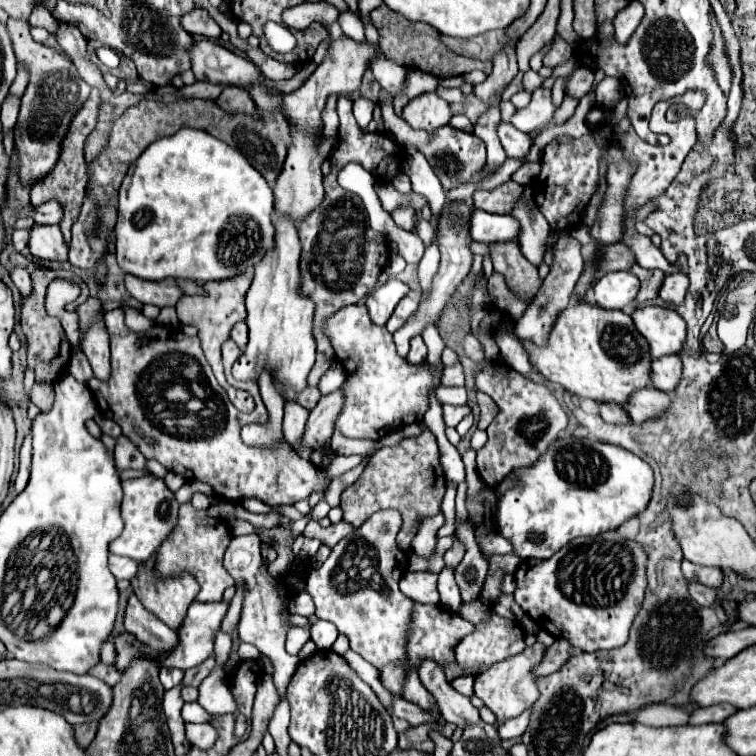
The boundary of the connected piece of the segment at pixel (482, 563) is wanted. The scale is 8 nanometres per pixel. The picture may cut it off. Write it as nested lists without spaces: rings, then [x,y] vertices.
[[[469,523],[459,525],[457,527],[457,535],[459,535],[459,539],[465,545],[465,557],[459,563],[459,567],[455,569],[455,579],[457,579],[457,585],[461,589],[463,603],[469,603],[469,601],[479,599],[481,587],[485,583],[485,577],[487,577],[489,563],[481,555],[479,547],[475,543],[475,533],[469,527]]]

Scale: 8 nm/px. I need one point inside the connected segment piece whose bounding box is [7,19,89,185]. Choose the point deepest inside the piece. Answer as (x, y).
(55, 93)

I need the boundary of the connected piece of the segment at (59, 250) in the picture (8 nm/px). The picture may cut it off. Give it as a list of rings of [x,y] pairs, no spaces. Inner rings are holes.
[[[37,225],[31,231],[29,249],[39,259],[49,259],[59,263],[67,261],[69,253],[69,245],[65,243],[59,225]]]

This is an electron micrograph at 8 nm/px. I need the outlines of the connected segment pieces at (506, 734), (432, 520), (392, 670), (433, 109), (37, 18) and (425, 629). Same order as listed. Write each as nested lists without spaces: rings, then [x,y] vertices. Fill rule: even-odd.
[[[527,709],[527,711],[521,713],[519,717],[503,723],[501,727],[497,727],[497,729],[499,729],[499,737],[501,737],[501,739],[513,739],[513,737],[523,735],[525,729],[527,729],[527,725],[529,725],[529,717],[531,717],[531,709]]]
[[[443,513],[435,515],[435,517],[427,517],[423,521],[419,521],[419,533],[415,535],[415,541],[411,543],[411,551],[417,553],[419,557],[431,557],[437,549],[437,529],[443,525]]]
[[[387,665],[379,669],[379,679],[385,689],[389,689],[393,695],[401,697],[401,687],[405,681],[405,667],[403,665]]]
[[[425,93],[421,97],[415,97],[403,107],[401,117],[413,127],[413,129],[423,129],[423,131],[435,131],[443,125],[447,125],[453,117],[449,103],[439,99],[433,93]]]
[[[39,5],[39,7],[31,13],[29,23],[35,25],[35,27],[45,27],[49,33],[55,33],[55,29],[57,29],[57,21],[53,19],[53,15],[51,15],[43,5]]]
[[[415,603],[413,605],[413,617],[411,617],[411,629],[407,631],[407,661],[411,669],[419,669],[419,663],[423,659],[433,659],[437,665],[441,665],[441,669],[445,671],[447,681],[451,683],[453,679],[463,675],[463,669],[459,669],[459,665],[449,665],[453,659],[453,645],[457,645],[463,637],[467,637],[469,633],[473,633],[475,625],[465,621],[461,615],[457,613],[449,613],[445,609],[441,609],[439,605],[423,605],[423,603]]]

